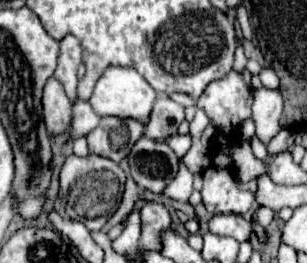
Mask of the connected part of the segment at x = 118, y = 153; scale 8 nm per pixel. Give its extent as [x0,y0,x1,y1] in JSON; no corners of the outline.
[87,116,145,162]

